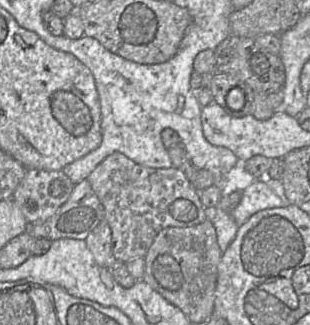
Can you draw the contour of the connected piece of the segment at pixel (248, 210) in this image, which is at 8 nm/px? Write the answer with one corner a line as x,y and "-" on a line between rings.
256,180
246,189
240,202
232,210
231,215
240,227
255,213
269,208
289,206
287,200
283,200
275,194
262,180

